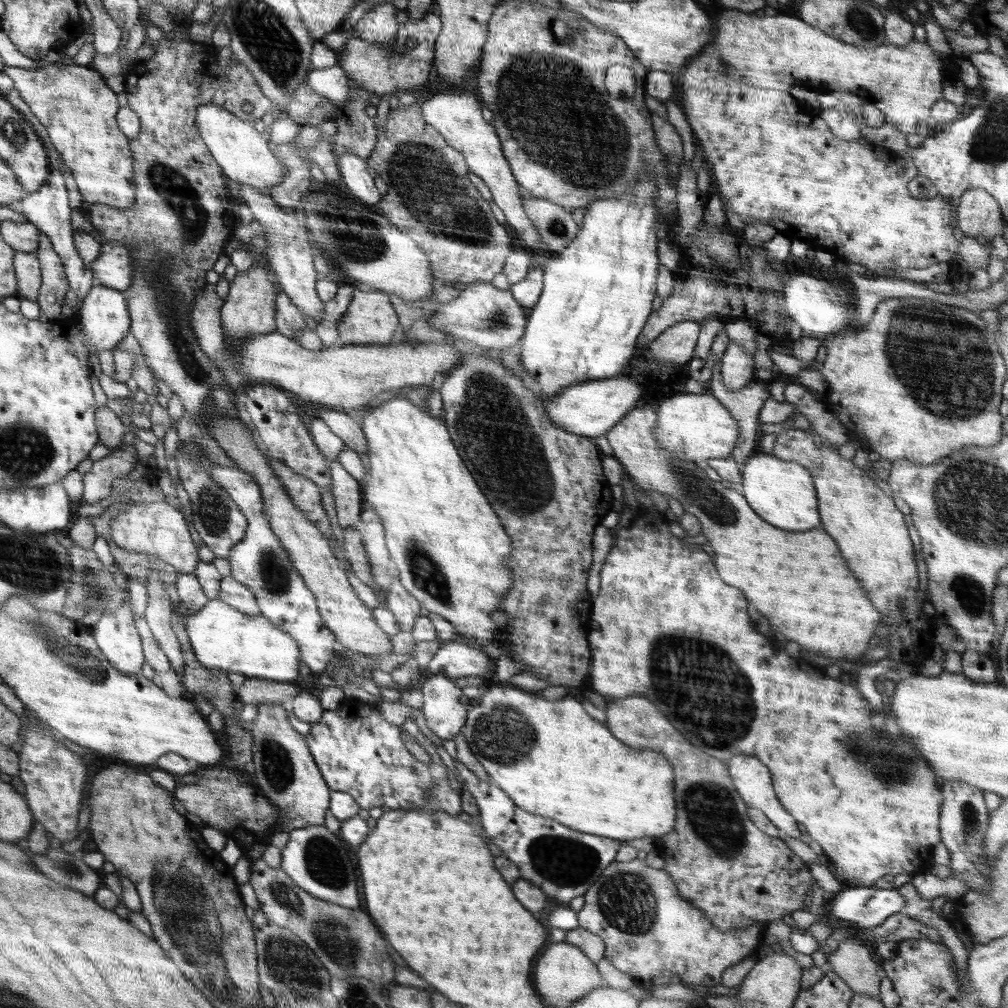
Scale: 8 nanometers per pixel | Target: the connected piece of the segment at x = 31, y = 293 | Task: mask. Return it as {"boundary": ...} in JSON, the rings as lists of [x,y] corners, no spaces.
{"boundary":[[[16,251],[13,264],[18,296],[36,301],[41,288],[41,266],[37,256],[34,253]]]}

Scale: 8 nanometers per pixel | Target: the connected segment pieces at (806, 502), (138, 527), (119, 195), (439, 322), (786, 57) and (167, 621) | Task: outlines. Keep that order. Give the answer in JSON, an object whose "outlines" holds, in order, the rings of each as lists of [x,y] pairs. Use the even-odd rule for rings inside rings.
{"outlines":[[[[758,451],[750,457],[741,472],[740,488],[752,510],[776,528],[812,530],[820,526],[815,484],[810,471],[799,462],[784,461],[770,453]]],[[[166,501],[131,503],[122,514],[110,522],[110,534],[118,547],[128,551],[156,555],[180,573],[193,573],[198,558],[198,548],[190,537],[182,511]]],[[[49,64],[37,70],[4,65],[1,71],[13,80],[13,86],[22,100],[28,104],[32,114],[46,129],[54,148],[72,171],[83,200],[92,204],[106,204],[114,209],[132,206],[135,201],[132,152],[128,148],[129,139],[120,132],[116,124],[116,114],[120,108],[117,93],[106,84],[104,76],[90,66],[74,64]]],[[[473,282],[460,286],[460,294],[448,303],[439,304],[434,313],[430,313],[427,322],[432,328],[436,328],[450,338],[462,339],[477,344],[482,350],[501,351],[515,346],[524,334],[527,318],[523,306],[516,302],[509,290],[494,287],[491,282]]],[[[725,8],[722,14],[719,13],[718,20],[716,20],[715,37],[713,38],[714,44],[716,44],[716,50],[720,52],[720,60],[723,60],[723,68],[727,72],[727,76],[732,80],[743,81],[750,86],[755,86],[755,88],[762,89],[772,89],[772,90],[786,90],[791,92],[794,87],[799,84],[799,86],[806,86],[807,90],[812,90],[812,92],[831,92],[832,90],[839,91],[851,91],[865,101],[872,102],[873,106],[876,106],[878,110],[884,113],[886,118],[886,123],[893,124],[896,128],[904,134],[915,134],[920,123],[930,119],[930,110],[933,104],[943,98],[943,84],[944,80],[950,76],[960,78],[959,67],[956,61],[956,56],[952,57],[940,57],[940,53],[934,51],[930,45],[926,42],[918,42],[915,38],[908,46],[894,46],[888,42],[884,43],[878,48],[856,48],[853,44],[844,44],[841,40],[837,38],[832,38],[828,36],[825,32],[822,32],[819,28],[814,28],[810,26],[807,22],[804,22],[797,14],[777,14],[775,16],[762,16],[758,17],[756,13],[745,13],[738,9]]],[[[150,571],[145,588],[148,606],[145,620],[164,655],[170,660],[171,669],[181,674],[184,670],[184,657],[180,649],[178,636],[171,626],[173,617],[168,594],[164,592],[163,582],[156,571]]]]}

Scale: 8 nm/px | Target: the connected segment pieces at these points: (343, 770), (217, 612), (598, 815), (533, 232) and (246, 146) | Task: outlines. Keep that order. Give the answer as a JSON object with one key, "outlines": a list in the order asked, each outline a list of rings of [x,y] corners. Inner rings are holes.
{"outlines":[[[[348,702],[340,704],[340,708],[324,711],[316,724],[311,724],[310,733],[305,736],[306,744],[312,753],[314,762],[320,769],[328,788],[331,791],[342,791],[350,794],[359,808],[370,810],[378,806],[388,806],[392,810],[416,810],[423,808],[426,812],[443,810],[448,814],[459,815],[461,792],[454,791],[446,779],[446,766],[442,763],[440,755],[436,753],[436,747],[424,736],[415,720],[408,717],[402,724],[402,730],[410,736],[428,753],[432,763],[424,764],[418,760],[404,745],[400,738],[401,732],[398,726],[390,724],[380,714],[379,708],[370,708],[370,705],[362,708],[348,708]],[[424,792],[430,792],[429,799],[424,798]]],[[[214,599],[196,614],[186,614],[186,633],[194,657],[206,669],[223,669],[248,677],[294,683],[299,674],[300,649],[288,633],[272,625],[262,614],[250,617]]],[[[493,680],[485,688],[483,695],[475,702],[471,703],[468,711],[466,724],[461,729],[462,735],[465,737],[468,748],[474,758],[480,762],[484,770],[489,774],[491,782],[499,786],[510,798],[514,801],[516,806],[530,814],[539,814],[546,818],[553,818],[586,834],[596,834],[596,836],[608,836],[608,838],[616,839],[621,842],[627,840],[634,840],[635,838],[642,838],[642,836],[662,836],[668,834],[676,822],[676,804],[674,804],[674,775],[672,765],[666,762],[662,755],[654,752],[649,748],[646,750],[634,750],[626,744],[622,744],[620,740],[616,740],[612,733],[604,726],[605,723],[600,723],[594,718],[590,717],[578,698],[561,698],[560,700],[546,700],[540,696],[534,696],[530,692],[512,684],[497,684]]],[[[450,89],[425,100],[421,106],[421,114],[424,121],[446,140],[448,146],[462,154],[469,171],[478,176],[490,189],[496,206],[502,210],[506,222],[520,234],[522,242],[532,250],[542,250],[544,248],[542,237],[522,206],[521,195],[524,191],[516,183],[510,170],[511,166],[502,152],[496,130],[484,120],[481,108],[482,103],[476,99],[476,94]]],[[[215,104],[196,107],[196,128],[214,161],[221,166],[223,175],[230,181],[250,185],[262,195],[268,195],[272,187],[282,183],[286,166],[276,160],[266,143],[266,135],[260,126],[241,120]]]]}

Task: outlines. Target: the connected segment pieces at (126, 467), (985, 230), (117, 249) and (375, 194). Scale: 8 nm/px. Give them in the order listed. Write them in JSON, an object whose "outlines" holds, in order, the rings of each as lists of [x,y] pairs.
{"outlines":[[[[124,445],[121,450],[106,455],[98,461],[93,462],[93,466],[89,472],[83,476],[83,500],[84,503],[94,503],[106,498],[113,492],[114,481],[129,474],[136,466],[138,456],[133,445]]],[[[983,189],[966,191],[954,207],[955,222],[968,237],[985,236],[988,242],[1002,236],[1005,221],[997,200]]],[[[107,241],[100,257],[90,265],[93,276],[111,289],[124,291],[133,282],[134,268],[130,266],[130,252],[122,241]]],[[[344,153],[337,158],[341,179],[354,197],[366,204],[377,205],[383,197],[375,186],[374,178],[368,173],[368,164],[354,153]]]]}

